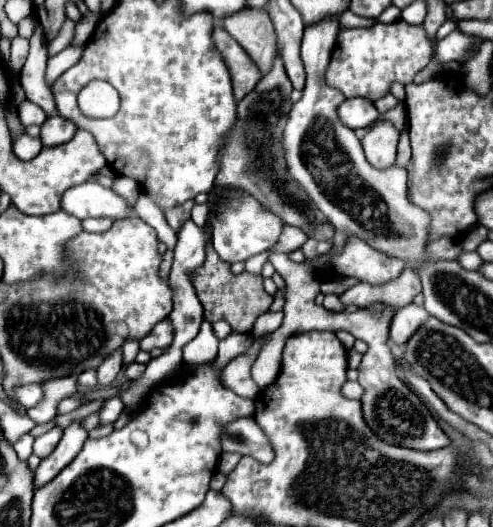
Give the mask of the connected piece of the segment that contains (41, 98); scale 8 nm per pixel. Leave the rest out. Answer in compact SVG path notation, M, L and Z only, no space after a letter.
M35 31L31 37L31 51L21 69L21 87L25 97L37 103L47 117L55 113L55 101L51 89L45 85L45 65L47 65L47 41L41 31Z

